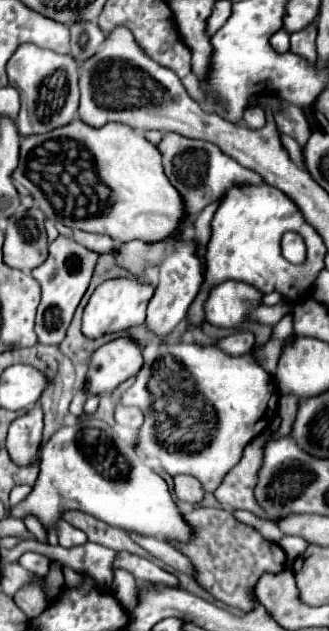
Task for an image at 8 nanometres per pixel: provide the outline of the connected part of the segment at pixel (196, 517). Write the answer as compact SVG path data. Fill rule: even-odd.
M195 507L191 513L183 513L183 519L191 527L189 541L171 541L171 545L189 557L195 577L215 599L251 611L255 605L255 585L265 573L281 573L285 569L285 553L277 543L267 541L255 527L239 523L229 511L213 507Z

